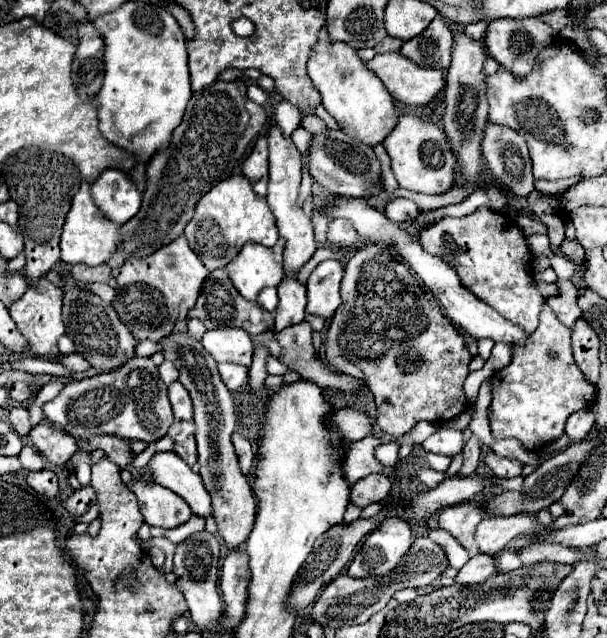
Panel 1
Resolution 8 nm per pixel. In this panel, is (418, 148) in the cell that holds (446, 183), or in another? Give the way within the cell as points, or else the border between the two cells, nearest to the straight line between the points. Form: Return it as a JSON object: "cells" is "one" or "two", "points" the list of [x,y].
{"cells":"one","points":[[418,171]]}

